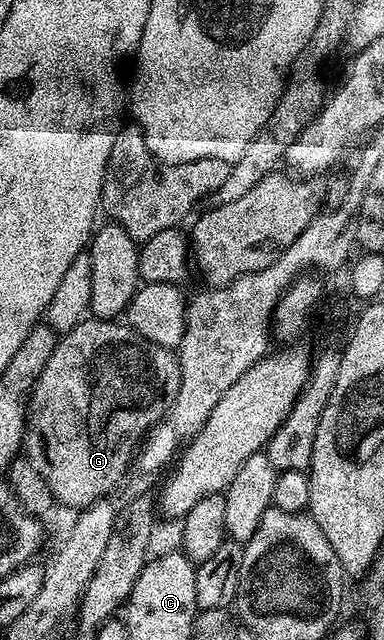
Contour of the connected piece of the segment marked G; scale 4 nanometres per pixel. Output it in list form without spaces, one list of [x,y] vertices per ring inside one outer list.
[[[86,319],[80,321],[70,333],[64,334],[58,340],[51,359],[47,359],[47,367],[43,367],[43,375],[39,375],[27,402],[27,436],[23,446],[24,456],[28,457],[35,467],[35,471],[39,471],[39,475],[43,475],[43,479],[47,479],[47,487],[51,487],[54,502],[61,504],[62,501],[67,508],[80,511],[101,498],[108,498],[111,494],[109,492],[124,479],[129,464],[131,466],[134,464],[135,454],[145,440],[146,434],[168,414],[179,393],[179,385],[180,363],[178,354],[174,350],[164,349],[147,339],[143,339],[143,335],[139,335],[134,329],[129,328],[128,324],[118,323],[113,319]]]

